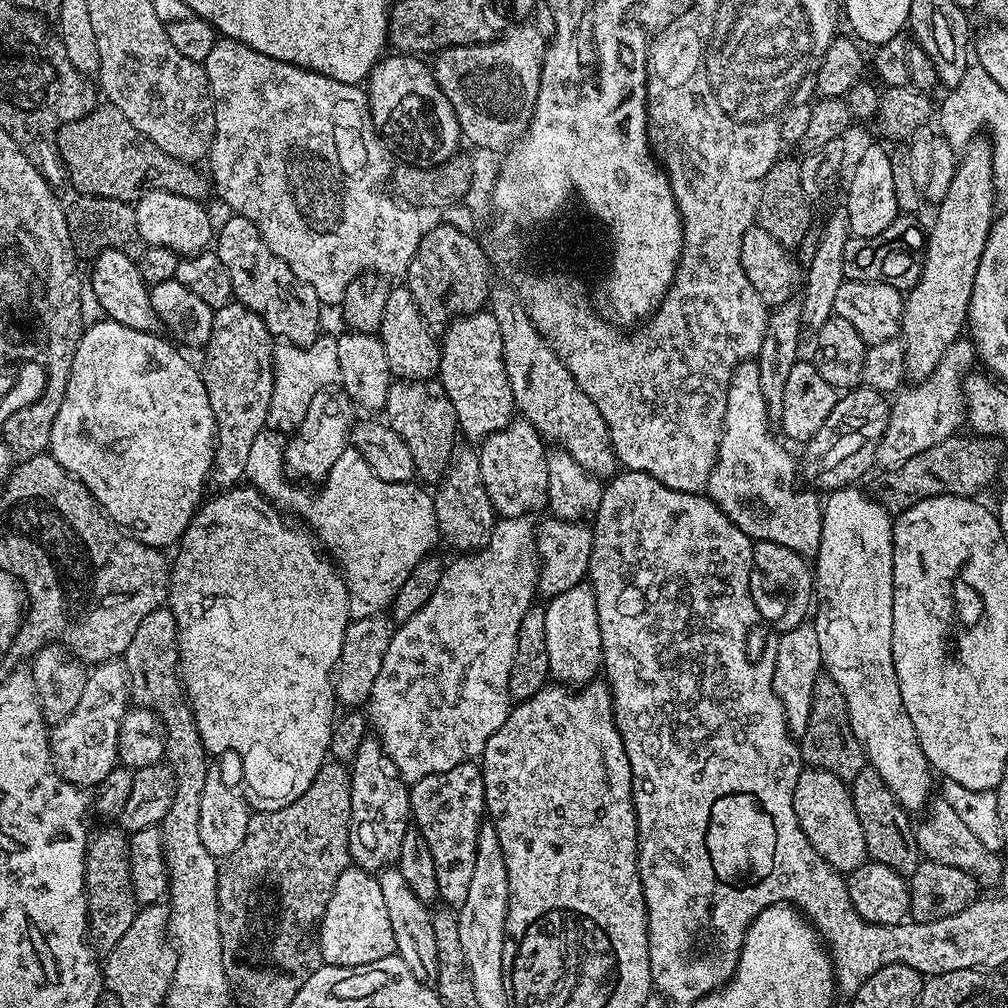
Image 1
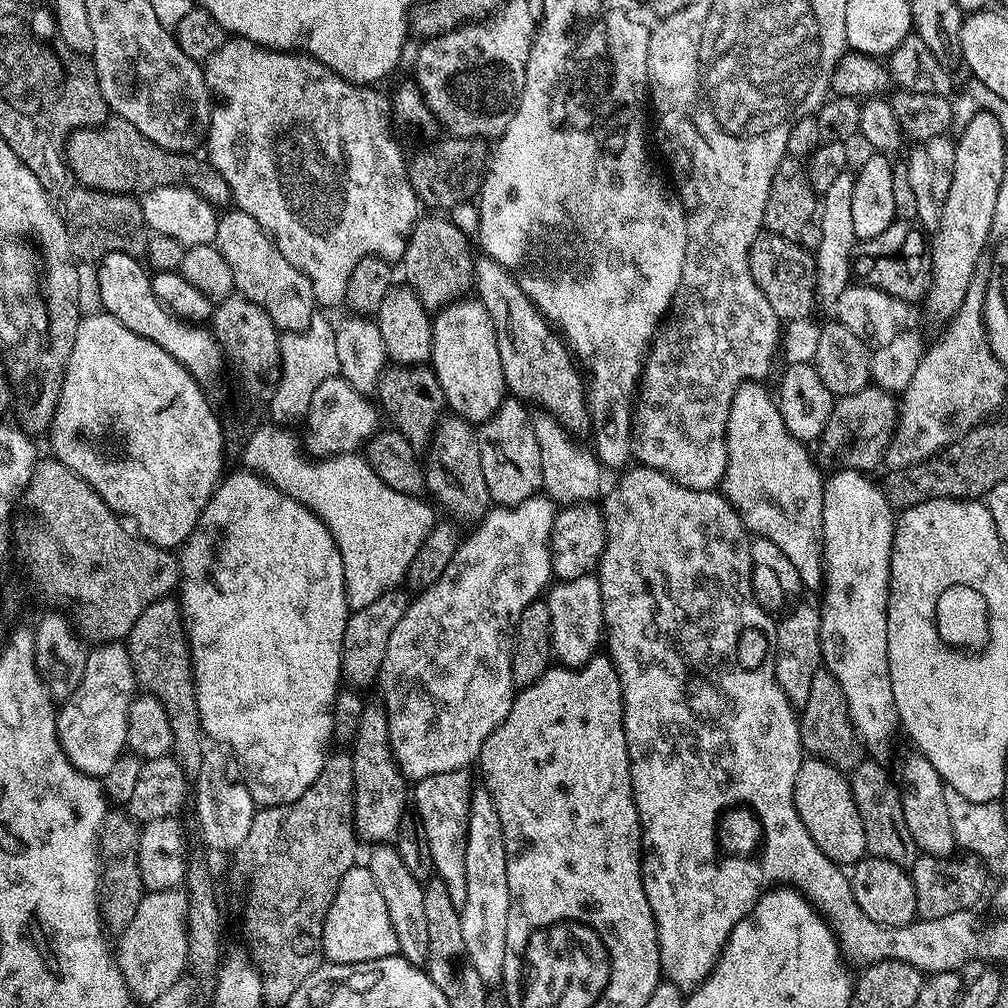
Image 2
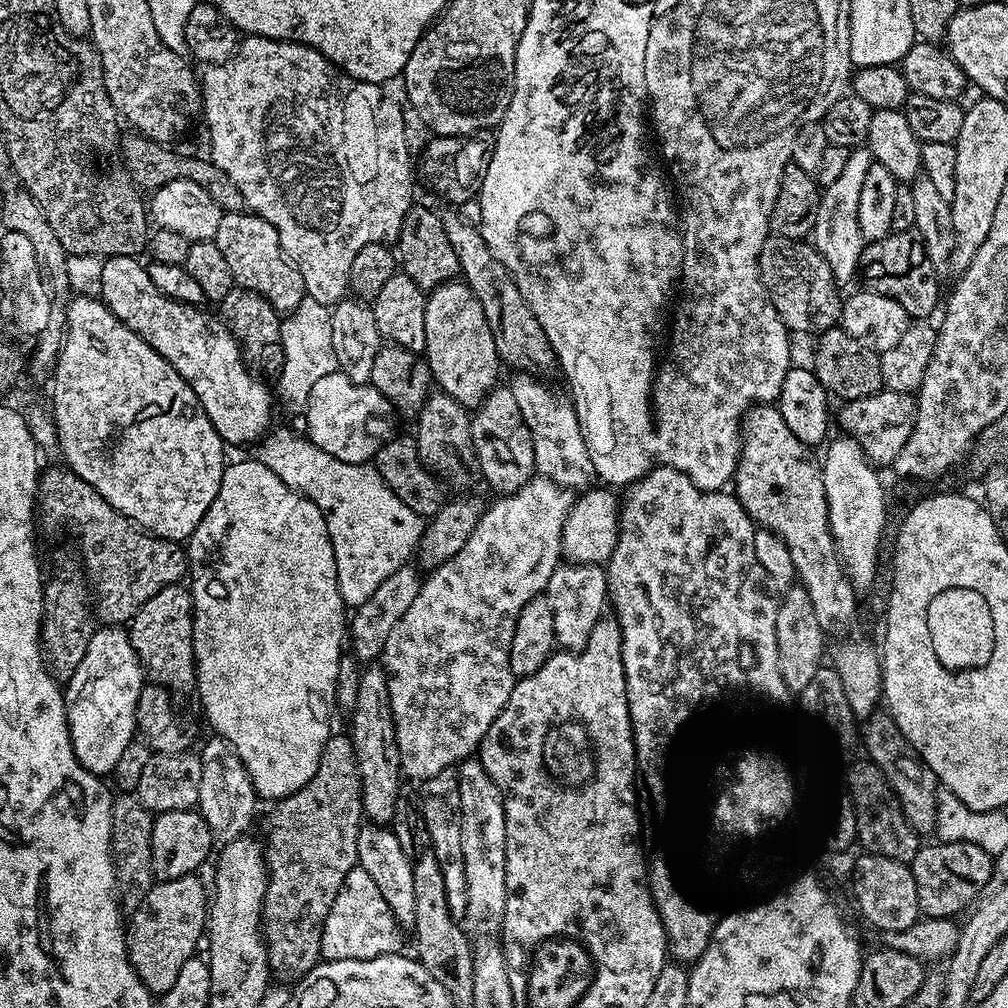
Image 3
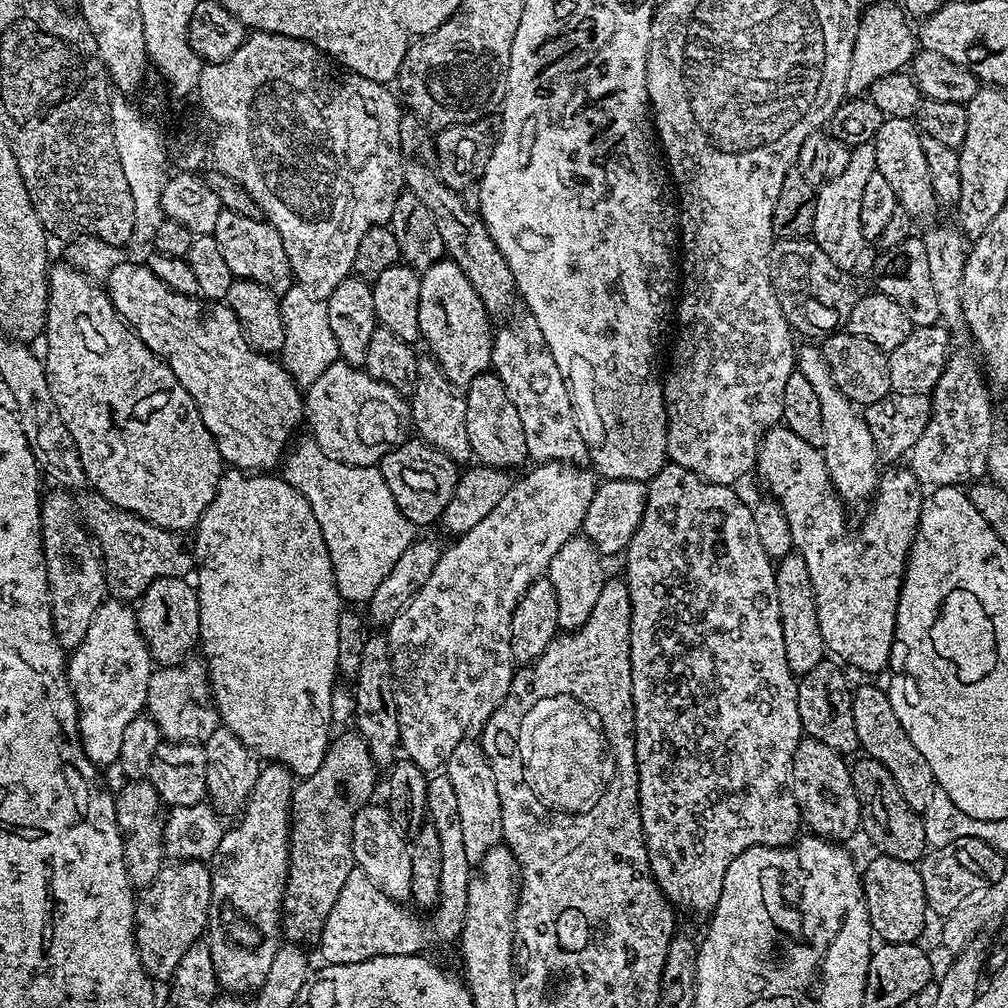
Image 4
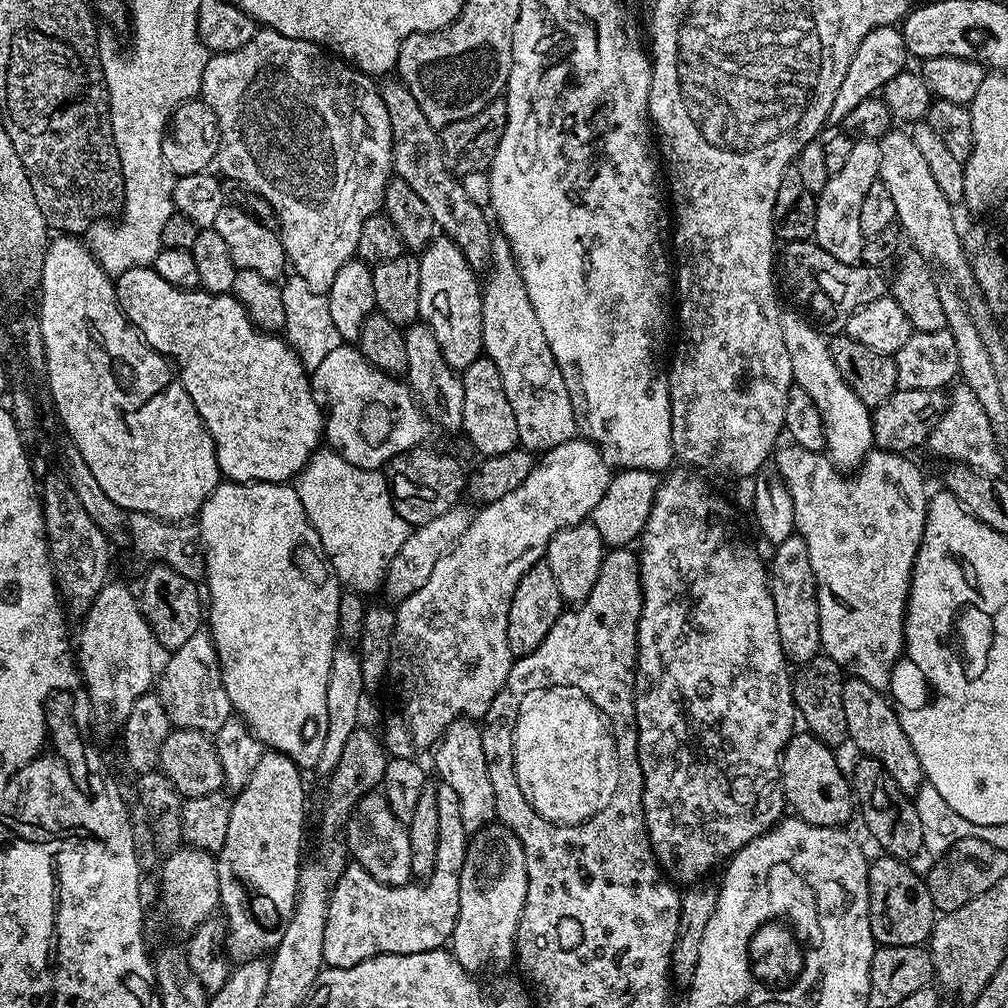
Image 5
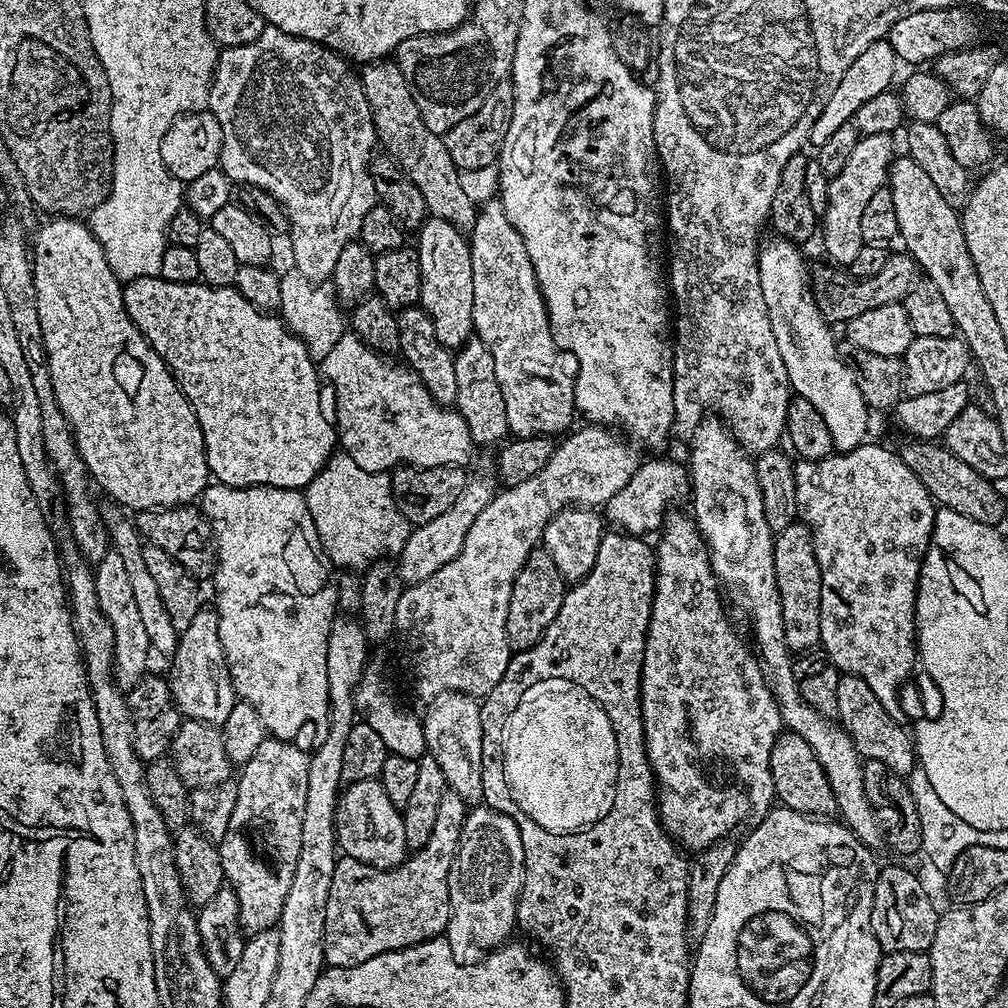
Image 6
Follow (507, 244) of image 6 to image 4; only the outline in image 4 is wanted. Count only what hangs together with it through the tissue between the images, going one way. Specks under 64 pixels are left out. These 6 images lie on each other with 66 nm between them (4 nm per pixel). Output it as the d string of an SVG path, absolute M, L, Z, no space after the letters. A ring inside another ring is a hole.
M530 314L523 315L510 321L505 328L495 329L492 337L492 368L496 376L502 378L502 386L506 386L506 394L510 394L510 402L514 402L514 407L518 410L522 430L526 430L528 460L567 462L573 466L587 465L590 460L588 447L582 442L582 434L578 434L576 415L572 409L568 387L558 370L558 362L554 362L546 346L546 338L542 338L542 330L538 330L538 322L534 322Z

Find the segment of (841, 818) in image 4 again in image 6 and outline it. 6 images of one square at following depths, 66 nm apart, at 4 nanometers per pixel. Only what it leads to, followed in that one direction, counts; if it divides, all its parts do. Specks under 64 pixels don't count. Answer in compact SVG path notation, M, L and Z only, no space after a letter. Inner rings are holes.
M787 730L781 731L770 754L770 774L774 778L776 800L783 807L817 818L832 818L837 815L834 790L826 778L822 762L818 760L806 738Z

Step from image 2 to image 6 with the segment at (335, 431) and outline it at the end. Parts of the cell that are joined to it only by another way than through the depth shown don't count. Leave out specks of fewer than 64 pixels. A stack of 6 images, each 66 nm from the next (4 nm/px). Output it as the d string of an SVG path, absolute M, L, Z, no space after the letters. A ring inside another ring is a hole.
M346 334L342 338L338 338L338 342L334 345L334 350L330 350L330 354L326 354L326 358L322 362L322 376L327 383L328 380L332 383L332 388L336 391L334 427L336 429L339 447L346 454L350 454L350 458L354 458L354 462L358 462L358 466L362 470L370 470L371 472L388 472L389 470L395 469L397 465L411 466L413 468L441 468L442 466L467 465L466 462L471 458L472 451L474 451L474 445L472 443L470 430L466 426L464 419L460 417L460 413L451 407L438 403L426 390L426 386L418 378L418 374L412 371L407 364L403 362L397 362L397 364L395 364L392 360L395 359L376 352L366 342L362 342L360 337L355 334Z

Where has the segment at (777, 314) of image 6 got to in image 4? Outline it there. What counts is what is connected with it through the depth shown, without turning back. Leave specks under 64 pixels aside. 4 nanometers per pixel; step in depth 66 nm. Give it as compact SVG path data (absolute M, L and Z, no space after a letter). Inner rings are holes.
M812 342L801 343L796 350L796 368L814 386L818 394L818 402L822 405L822 430L824 431L824 461L830 474L830 482L836 487L845 505L860 504L863 500L871 501L876 495L876 485L880 483L881 469L876 469L878 457L874 438L870 438L870 430L866 426L863 415L857 405L838 390L834 382L834 374L830 374L830 366L826 366L826 358L819 347Z

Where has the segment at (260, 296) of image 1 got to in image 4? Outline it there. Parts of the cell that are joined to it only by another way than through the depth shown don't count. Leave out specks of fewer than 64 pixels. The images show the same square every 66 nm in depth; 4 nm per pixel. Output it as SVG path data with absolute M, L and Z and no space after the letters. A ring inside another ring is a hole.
M222 210L218 214L218 226L214 226L211 235L216 237L233 277L258 282L258 286L266 286L266 290L277 294L283 294L293 287L294 277L290 258L286 258L286 246L282 246L278 230L274 230L267 220L255 220Z

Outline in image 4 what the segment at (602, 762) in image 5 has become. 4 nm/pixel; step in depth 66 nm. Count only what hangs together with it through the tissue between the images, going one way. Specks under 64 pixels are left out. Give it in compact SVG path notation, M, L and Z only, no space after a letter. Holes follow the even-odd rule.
M546 694L535 699L520 723L518 742L527 784L545 804L559 811L583 811L612 776L603 732L586 707L570 695Z

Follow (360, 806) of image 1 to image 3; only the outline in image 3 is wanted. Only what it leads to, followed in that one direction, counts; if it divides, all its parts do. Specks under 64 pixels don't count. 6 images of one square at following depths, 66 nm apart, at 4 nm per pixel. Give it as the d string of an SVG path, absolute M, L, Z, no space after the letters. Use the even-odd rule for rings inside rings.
M368 666L361 671L358 700L350 711L352 717L352 745L362 782L362 806L364 816L373 824L388 826L392 823L395 803L402 791L402 769L398 754L398 738L394 730L394 718L390 710L388 673L380 666Z

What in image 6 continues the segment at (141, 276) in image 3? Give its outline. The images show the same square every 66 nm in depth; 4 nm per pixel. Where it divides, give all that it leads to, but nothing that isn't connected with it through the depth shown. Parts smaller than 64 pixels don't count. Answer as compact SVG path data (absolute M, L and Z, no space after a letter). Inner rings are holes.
M147 276L146 278L134 278L123 285L124 305L130 314L130 318L138 326L138 330L151 344L160 357L168 365L176 383L184 391L185 398L190 402L198 422L202 426L202 438L206 450L206 462L211 479L218 484L225 484L231 488L294 488L303 490L308 487L316 475L322 470L322 466L331 458L338 444L338 437L333 421L324 413L320 405L321 377L318 375L318 364L310 358L306 346L298 337L288 331L288 325L279 315L261 312L242 294L231 288L211 288L208 284L197 282L194 284L179 284L178 282L166 282L161 276Z

